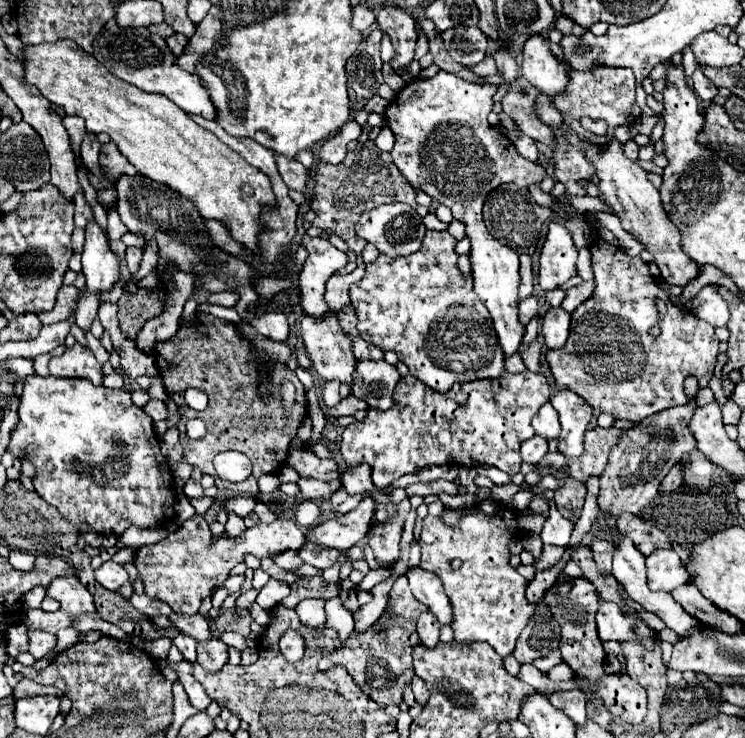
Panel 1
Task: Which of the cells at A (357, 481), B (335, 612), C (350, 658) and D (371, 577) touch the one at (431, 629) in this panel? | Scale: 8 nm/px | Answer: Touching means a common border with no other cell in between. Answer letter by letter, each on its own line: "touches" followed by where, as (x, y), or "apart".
A: apart
B: apart
C: touches (418, 619)
D: apart

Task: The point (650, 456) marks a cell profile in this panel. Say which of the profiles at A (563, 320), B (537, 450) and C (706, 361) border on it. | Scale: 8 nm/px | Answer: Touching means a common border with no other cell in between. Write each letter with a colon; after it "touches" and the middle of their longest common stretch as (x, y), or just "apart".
A: apart
B: apart
C: touches (656, 413)

